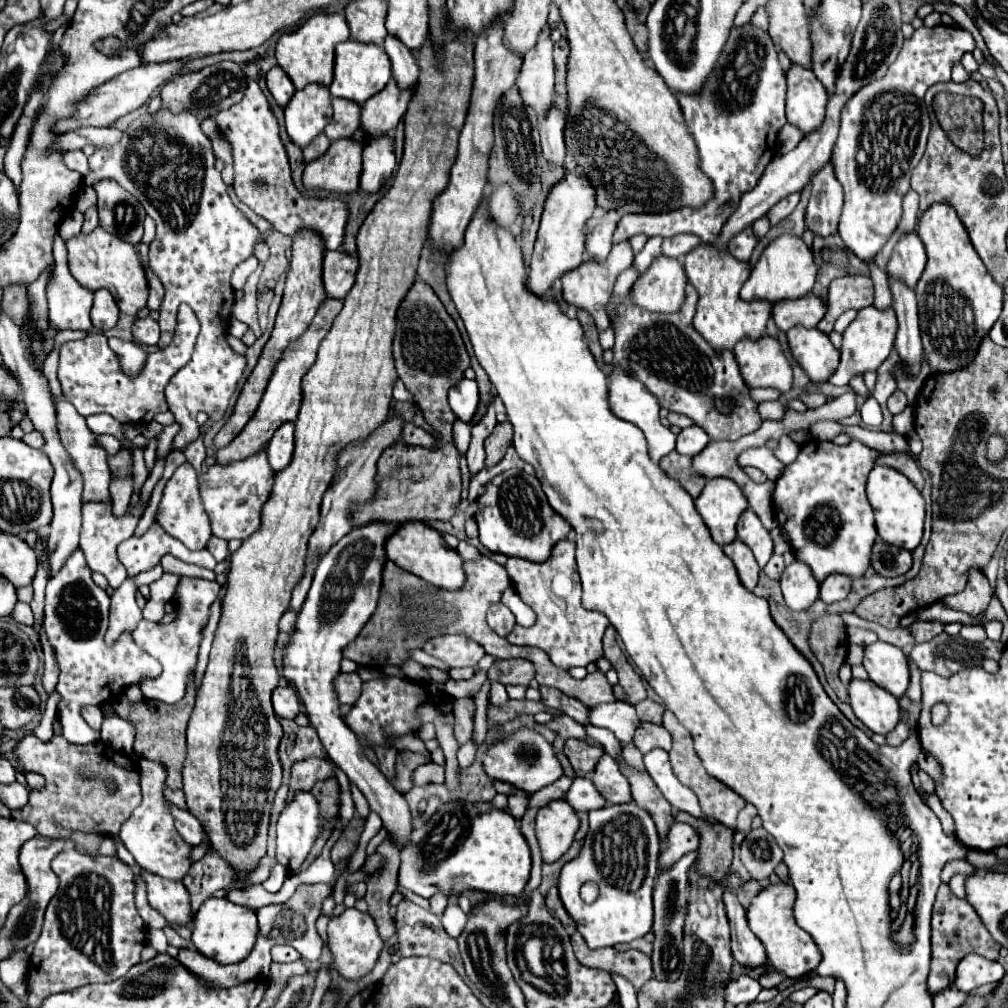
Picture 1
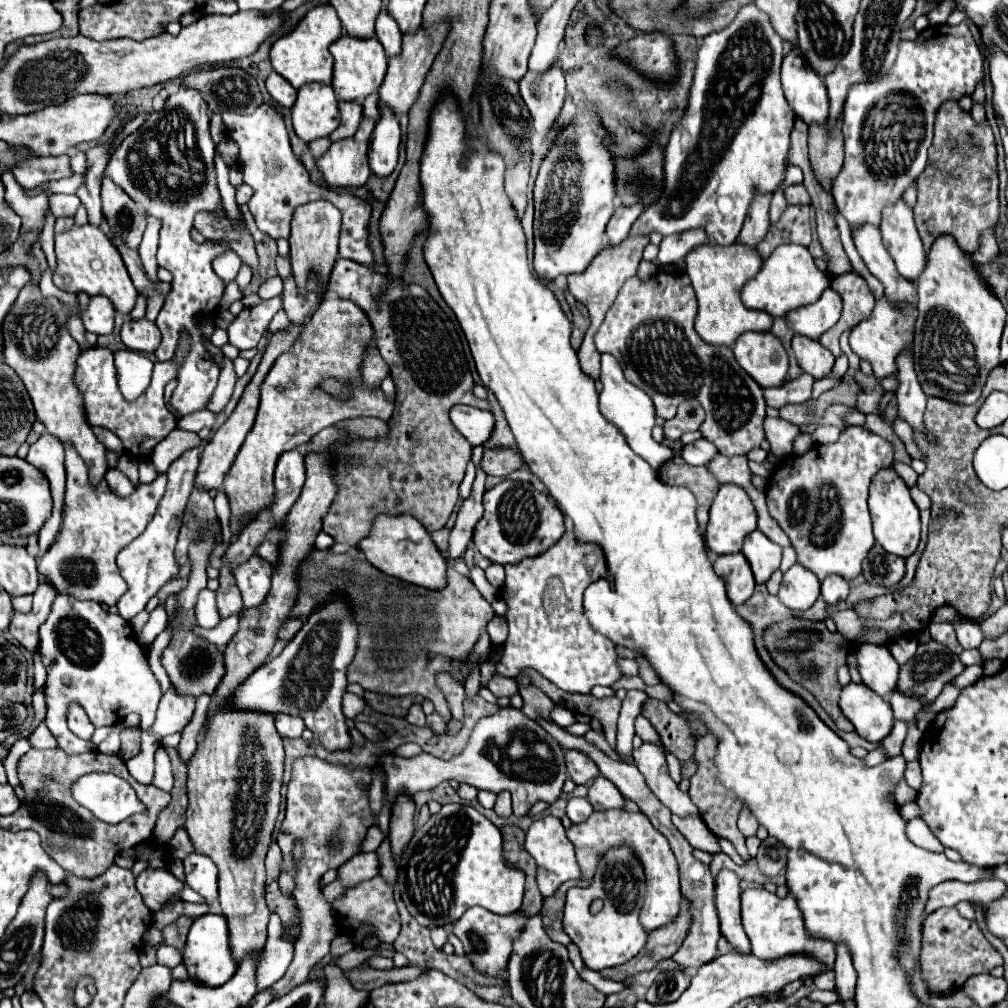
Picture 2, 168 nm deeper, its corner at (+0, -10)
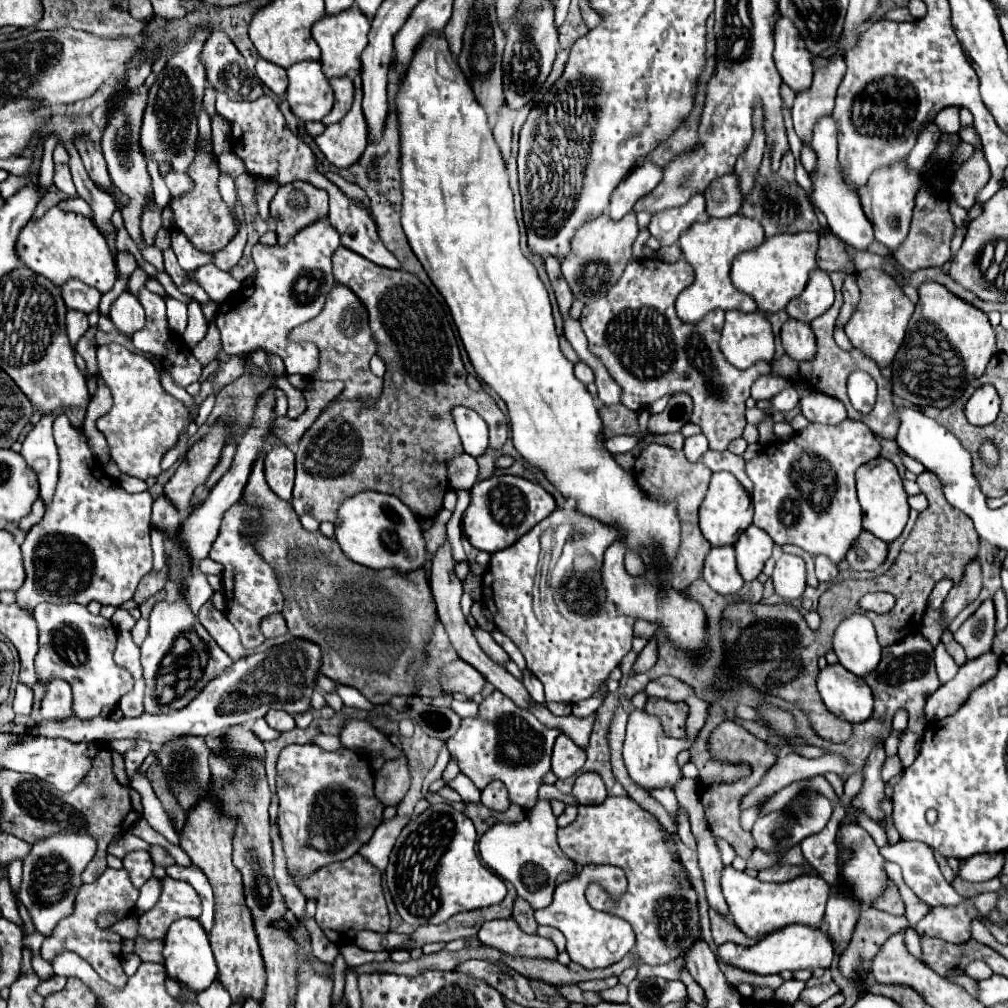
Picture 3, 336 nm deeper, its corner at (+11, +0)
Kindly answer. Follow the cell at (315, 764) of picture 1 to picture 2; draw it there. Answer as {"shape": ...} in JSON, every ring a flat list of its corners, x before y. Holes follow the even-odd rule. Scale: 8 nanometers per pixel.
{"shape":[[301,756,293,764,291,780,287,786,286,812,283,826,277,836,277,844,283,852,283,868,295,870,297,908,301,910,301,934,295,942,295,958,285,976,271,986,273,998,285,996,295,986,309,980,309,970,329,954,331,940,337,936,337,922,333,920,329,902,321,896,319,882,329,868,339,868,349,858,361,852,361,842,371,826,377,824,375,814,369,808,369,768,347,768,329,764,317,756],[295,844,303,846,299,860,291,858]]}

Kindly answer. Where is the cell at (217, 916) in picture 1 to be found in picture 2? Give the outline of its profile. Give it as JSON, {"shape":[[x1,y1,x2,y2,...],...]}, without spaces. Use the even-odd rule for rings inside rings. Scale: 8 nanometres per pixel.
{"shape":[[205,914,205,916,199,916,197,920,193,920,185,948,183,948,183,964,185,964,191,980,195,980,199,984,207,984,211,988,223,986,235,974,237,964,231,958,227,922,221,914]]}

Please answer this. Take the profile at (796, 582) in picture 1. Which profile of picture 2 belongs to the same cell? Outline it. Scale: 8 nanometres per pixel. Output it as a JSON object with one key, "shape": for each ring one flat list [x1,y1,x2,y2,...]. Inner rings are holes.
{"shape":[[795,564,783,574,779,600,789,610,807,610,815,604,817,598,819,598,819,580,809,568]]}

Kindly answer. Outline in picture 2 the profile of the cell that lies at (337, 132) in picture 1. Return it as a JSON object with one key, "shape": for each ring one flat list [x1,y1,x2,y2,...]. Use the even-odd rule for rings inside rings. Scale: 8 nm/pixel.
{"shape":[[341,102,339,110,341,110,341,124,335,132,331,132,331,136,329,136,331,142,353,136,359,128,361,118,363,118,363,106,359,102]]}

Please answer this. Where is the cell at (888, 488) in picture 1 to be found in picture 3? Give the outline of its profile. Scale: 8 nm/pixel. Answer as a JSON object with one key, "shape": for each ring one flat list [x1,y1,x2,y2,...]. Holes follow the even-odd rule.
{"shape":[[876,458,872,462,866,462,856,472,856,488,858,488,860,506,864,510,864,520,862,520,864,530,872,532,876,538,884,540,886,544,894,542,902,534,908,522,908,512,910,512,908,494,902,486,896,466,886,458]]}

